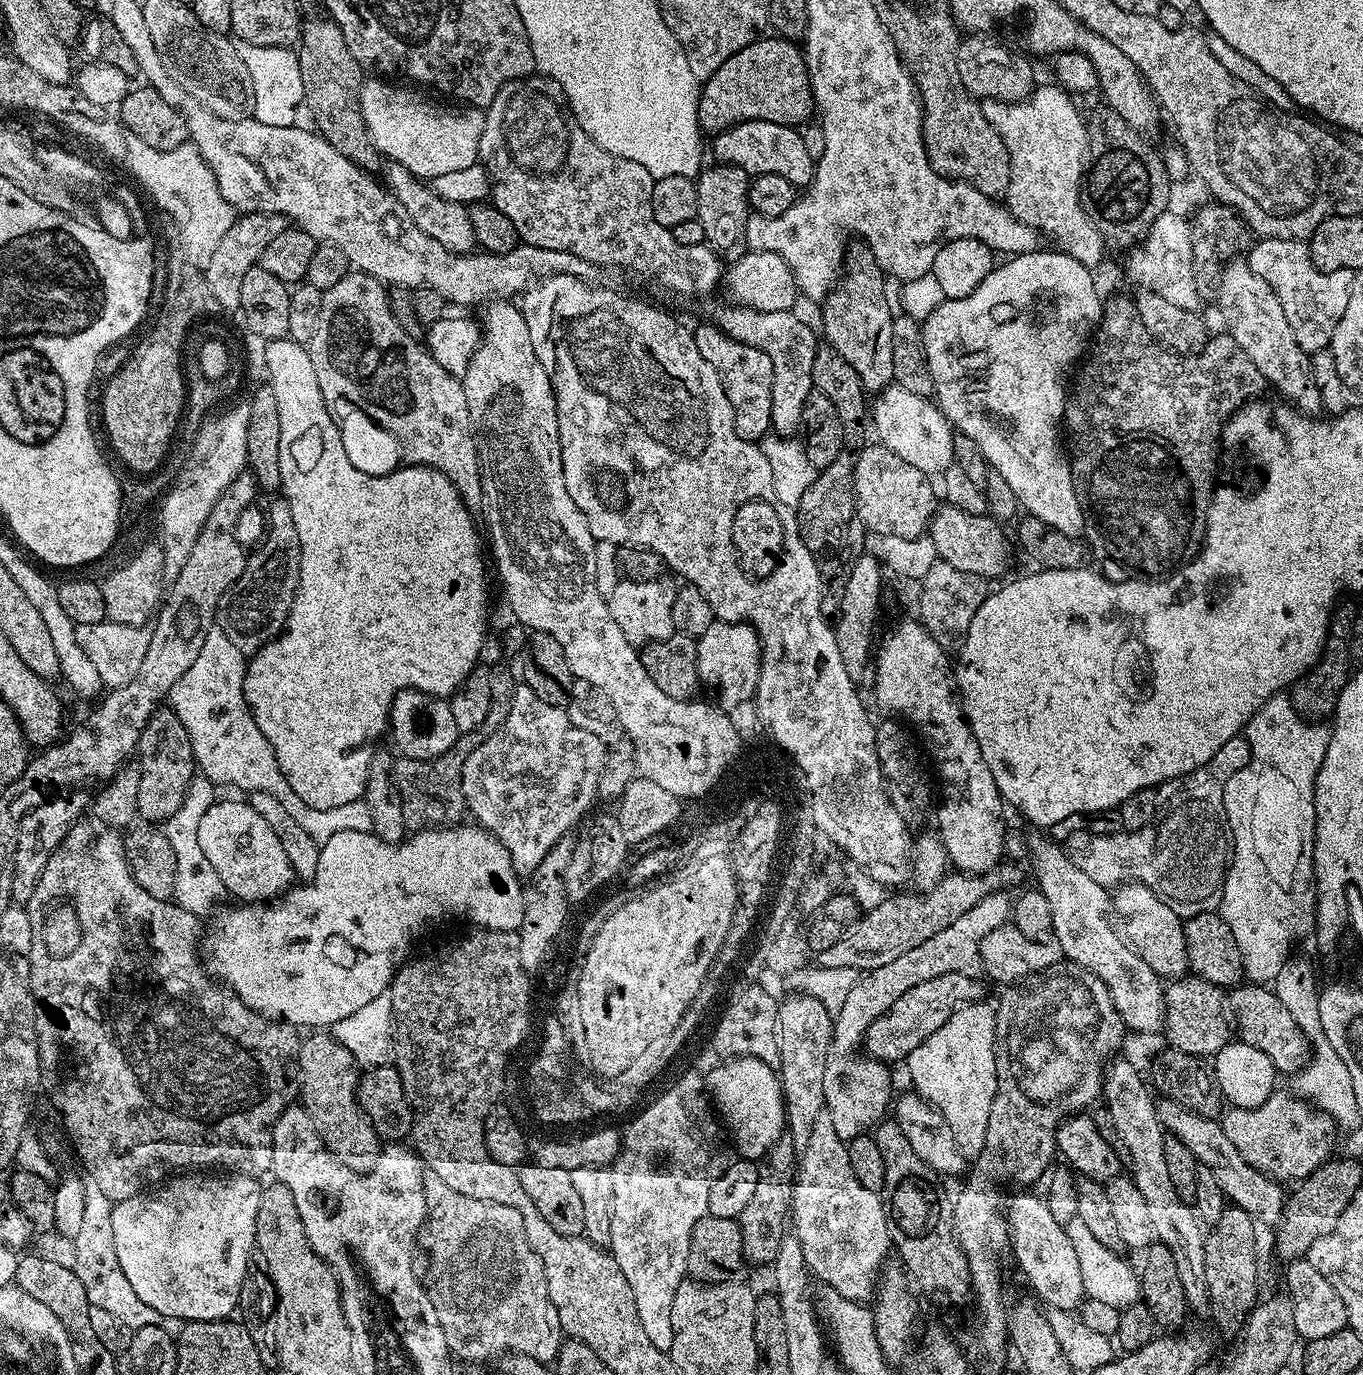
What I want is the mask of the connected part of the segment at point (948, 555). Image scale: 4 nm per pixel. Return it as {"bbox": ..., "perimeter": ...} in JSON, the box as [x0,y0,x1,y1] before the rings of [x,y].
{"bbox":[930,503,1008,578],"perimeter":[[[945,503],[937,507],[936,513],[932,515],[930,535],[939,559],[958,570],[966,570],[966,574],[991,578],[1002,575],[1008,568],[1007,562],[1004,561],[1008,540],[1000,527],[1001,525],[988,514],[983,516],[966,514],[953,504]]]}

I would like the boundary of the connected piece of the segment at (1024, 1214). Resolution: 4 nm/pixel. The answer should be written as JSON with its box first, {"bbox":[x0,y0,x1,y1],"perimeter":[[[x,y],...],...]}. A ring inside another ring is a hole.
{"bbox":[1006,1190,1085,1314],"perimeter":[[[1020,1190],[1006,1204],[1010,1256],[1016,1259],[1018,1267],[1024,1271],[1028,1284],[1033,1288],[1035,1299],[1048,1308],[1057,1308],[1069,1314],[1075,1313],[1085,1299],[1082,1286],[1082,1272],[1078,1270],[1078,1254],[1070,1246],[1070,1238],[1065,1225],[1058,1223],[1050,1214],[1047,1199],[1031,1196],[1031,1191]]]}

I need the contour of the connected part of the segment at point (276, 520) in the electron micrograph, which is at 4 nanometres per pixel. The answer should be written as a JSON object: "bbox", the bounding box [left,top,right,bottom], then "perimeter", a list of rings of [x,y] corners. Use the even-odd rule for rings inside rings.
{"bbox":[215,498,300,654],"perimeter":[[[277,498],[268,508],[268,537],[261,542],[260,549],[253,556],[251,553],[246,563],[239,569],[237,581],[225,593],[222,602],[217,606],[215,623],[224,632],[226,638],[243,654],[258,652],[262,645],[269,644],[284,629],[299,581],[300,543],[298,542],[298,530],[294,527],[294,514],[290,514],[287,500]]]}

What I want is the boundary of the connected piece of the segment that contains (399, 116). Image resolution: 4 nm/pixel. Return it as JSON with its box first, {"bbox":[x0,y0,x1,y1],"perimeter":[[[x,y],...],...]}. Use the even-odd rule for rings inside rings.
{"bbox":[360,78,484,182],"perimeter":[[[368,78],[360,86],[362,118],[372,145],[381,157],[406,166],[414,176],[428,182],[438,174],[466,170],[466,166],[477,163],[484,129],[484,112],[481,109],[471,106],[447,108],[444,104],[435,104],[430,97],[423,96],[428,94],[415,87],[403,83],[387,84],[384,80],[387,79]]]}

